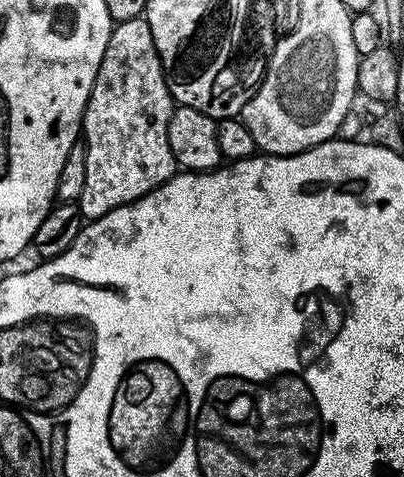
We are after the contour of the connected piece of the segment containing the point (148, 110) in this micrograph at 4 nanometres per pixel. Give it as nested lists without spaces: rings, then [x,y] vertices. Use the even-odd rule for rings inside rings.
[[[144,17],[117,23],[107,41],[107,53],[103,53],[91,97],[85,106],[85,118],[81,120],[87,178],[83,181],[79,206],[86,220],[98,219],[111,213],[111,209],[142,199],[146,193],[167,182],[178,170],[171,153],[171,141],[167,141],[167,125],[171,125],[174,106],[163,65],[155,49],[155,37],[151,37],[151,25],[147,25]]]

